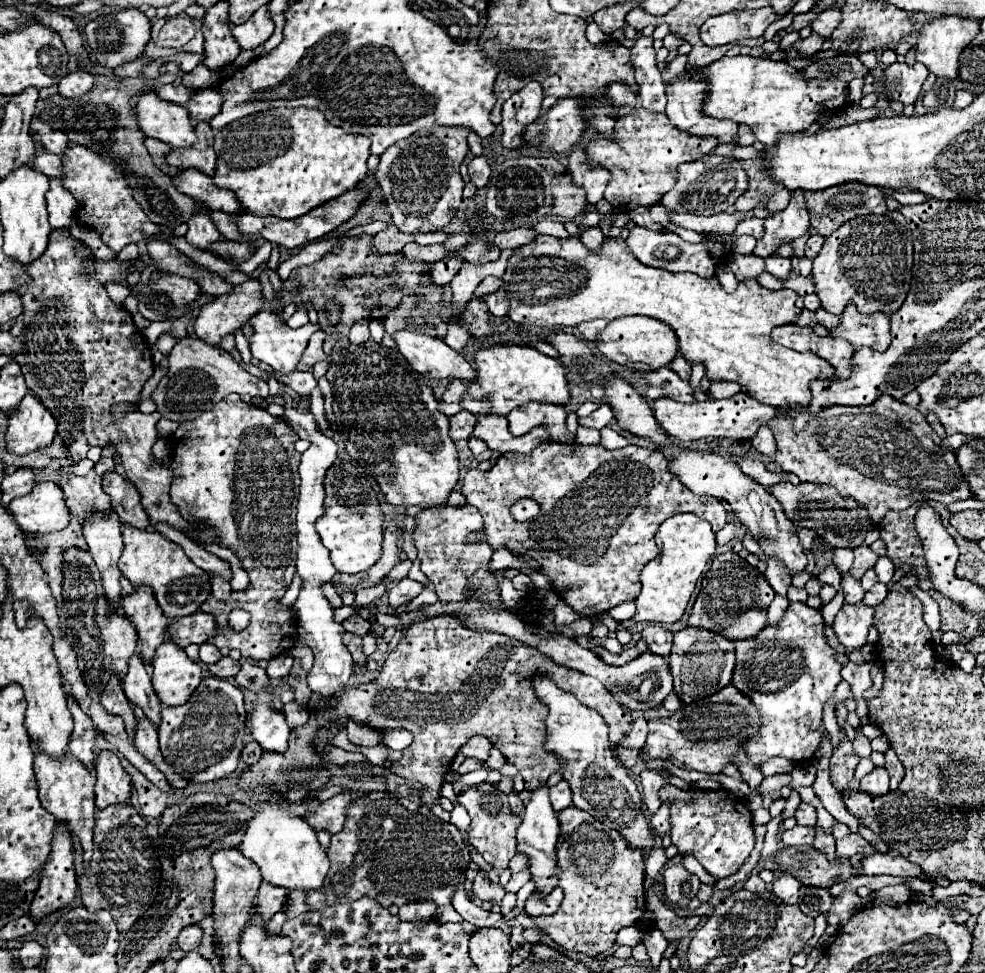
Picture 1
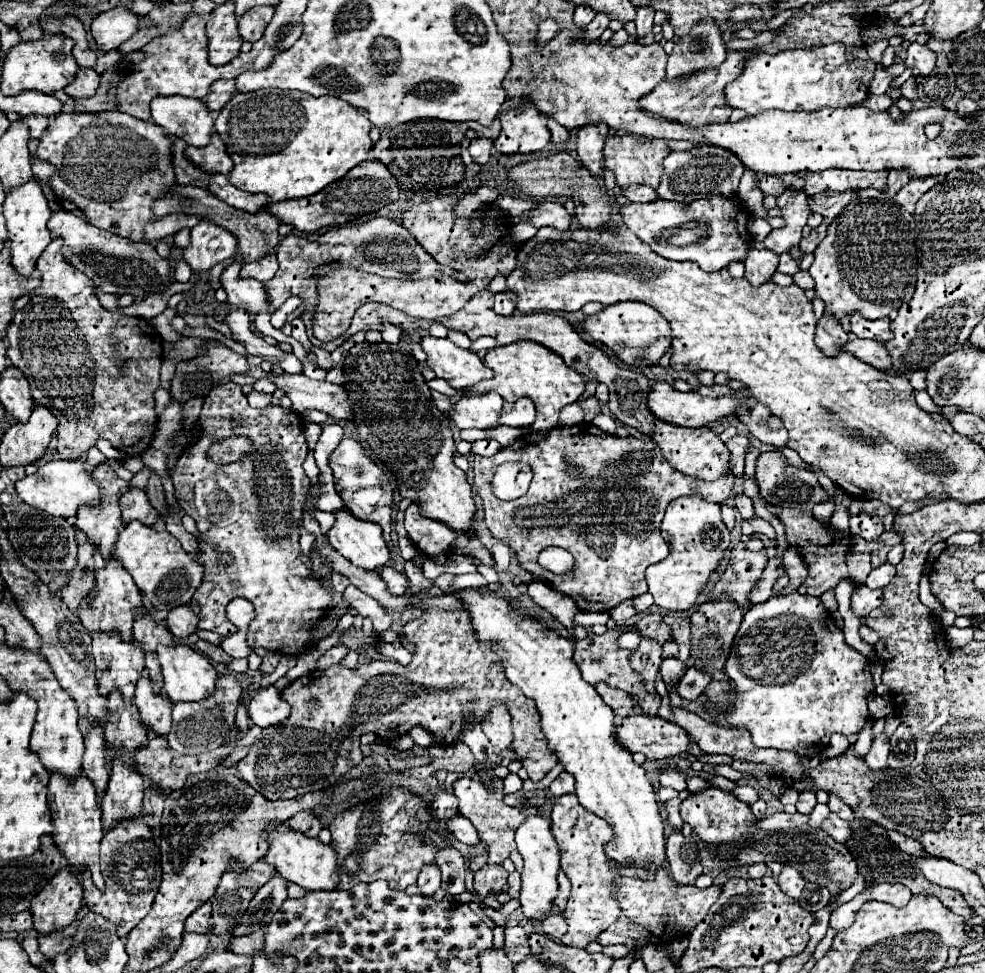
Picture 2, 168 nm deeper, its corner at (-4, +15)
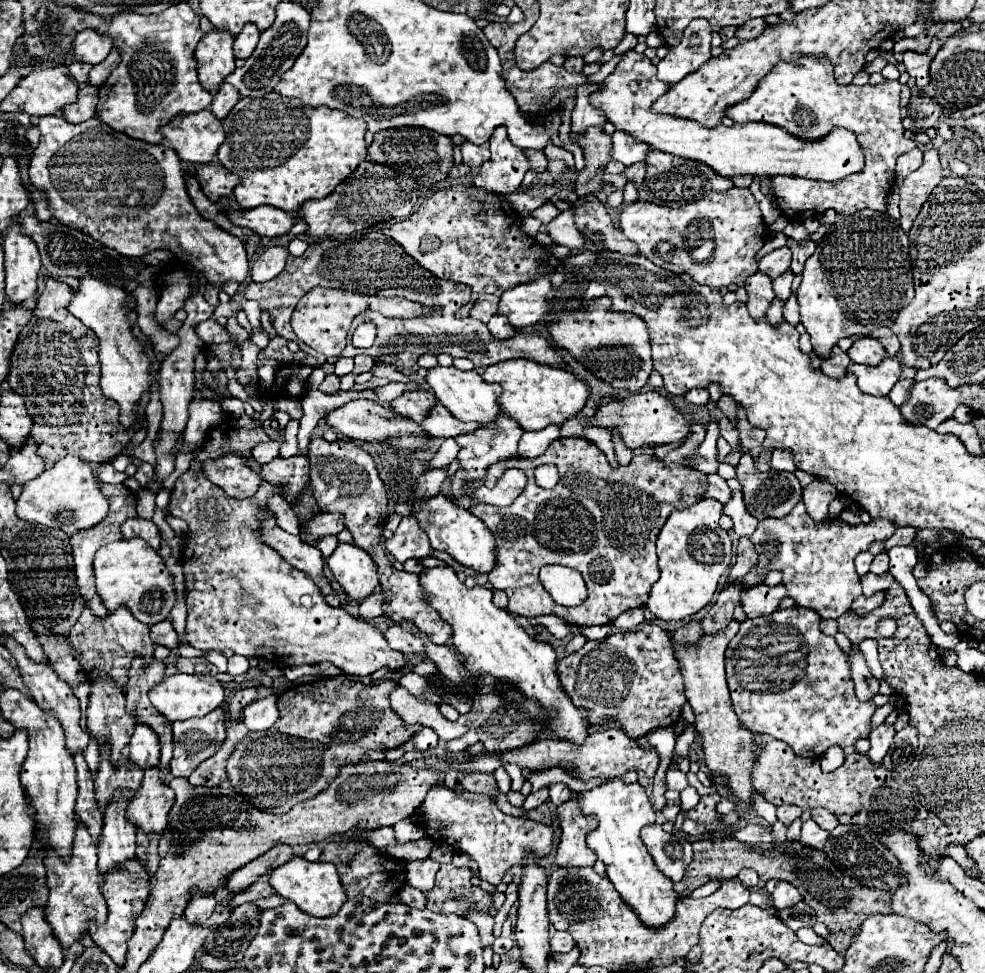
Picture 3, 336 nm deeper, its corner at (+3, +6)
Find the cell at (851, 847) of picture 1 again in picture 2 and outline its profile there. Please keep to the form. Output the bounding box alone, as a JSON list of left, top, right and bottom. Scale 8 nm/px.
[821,813,851,843]

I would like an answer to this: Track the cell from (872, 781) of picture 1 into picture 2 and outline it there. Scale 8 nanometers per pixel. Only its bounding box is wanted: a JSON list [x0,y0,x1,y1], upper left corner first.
[865,733,889,771]

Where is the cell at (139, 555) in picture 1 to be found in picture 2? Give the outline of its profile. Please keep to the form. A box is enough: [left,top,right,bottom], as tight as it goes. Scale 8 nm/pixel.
[113,521,203,611]

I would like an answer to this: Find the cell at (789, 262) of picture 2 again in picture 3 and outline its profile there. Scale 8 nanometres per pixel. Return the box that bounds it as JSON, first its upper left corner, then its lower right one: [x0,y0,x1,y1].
[772,270,794,300]

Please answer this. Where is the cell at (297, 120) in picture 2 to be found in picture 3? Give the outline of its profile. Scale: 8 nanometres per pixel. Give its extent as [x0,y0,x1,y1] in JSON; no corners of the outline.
[218,94,366,212]

